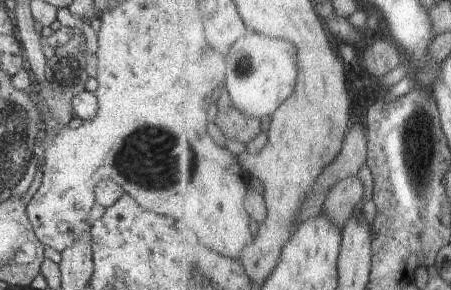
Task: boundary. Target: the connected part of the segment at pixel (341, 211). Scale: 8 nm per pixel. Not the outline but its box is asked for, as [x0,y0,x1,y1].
[323,177,367,229]

